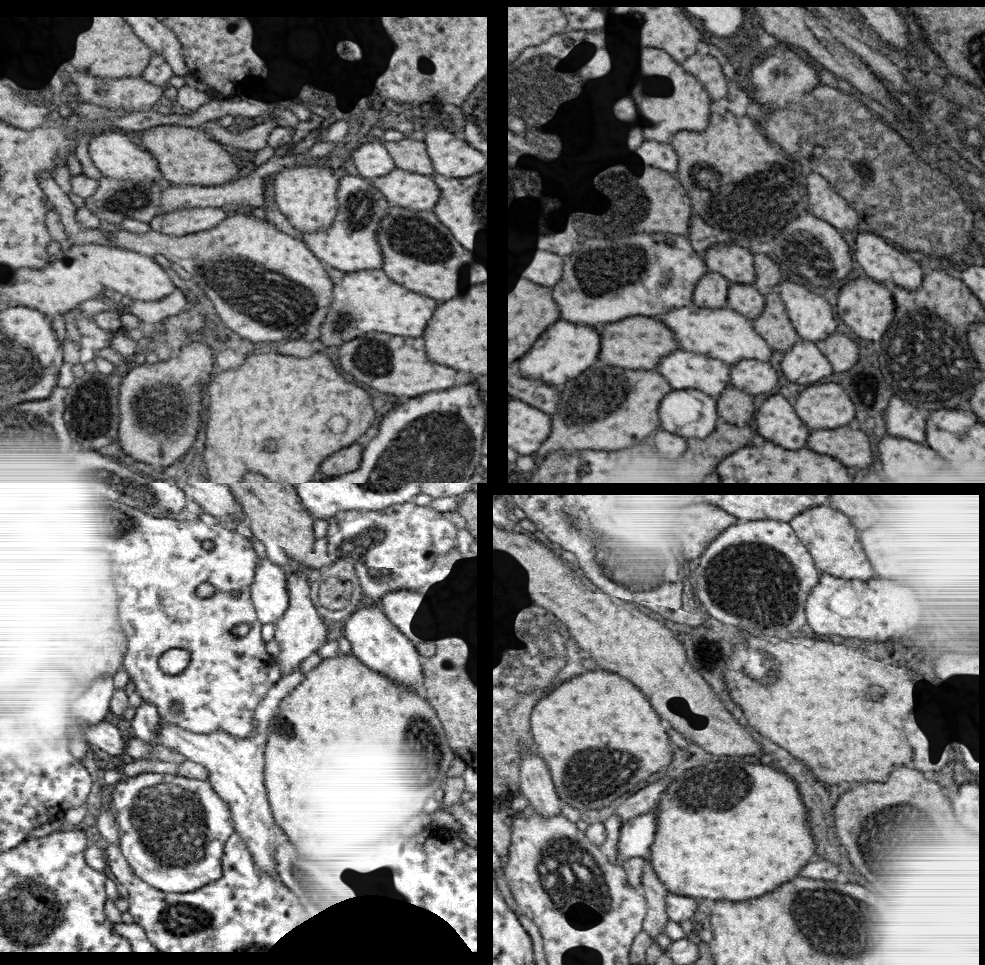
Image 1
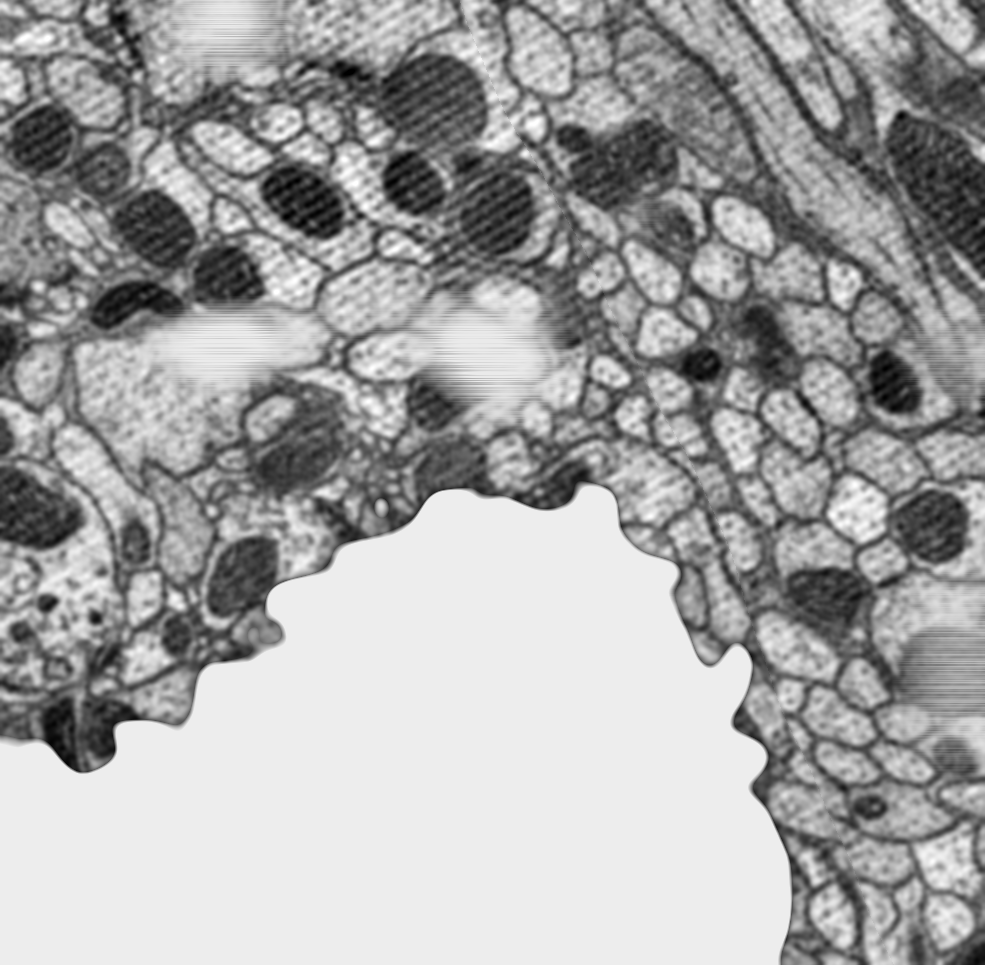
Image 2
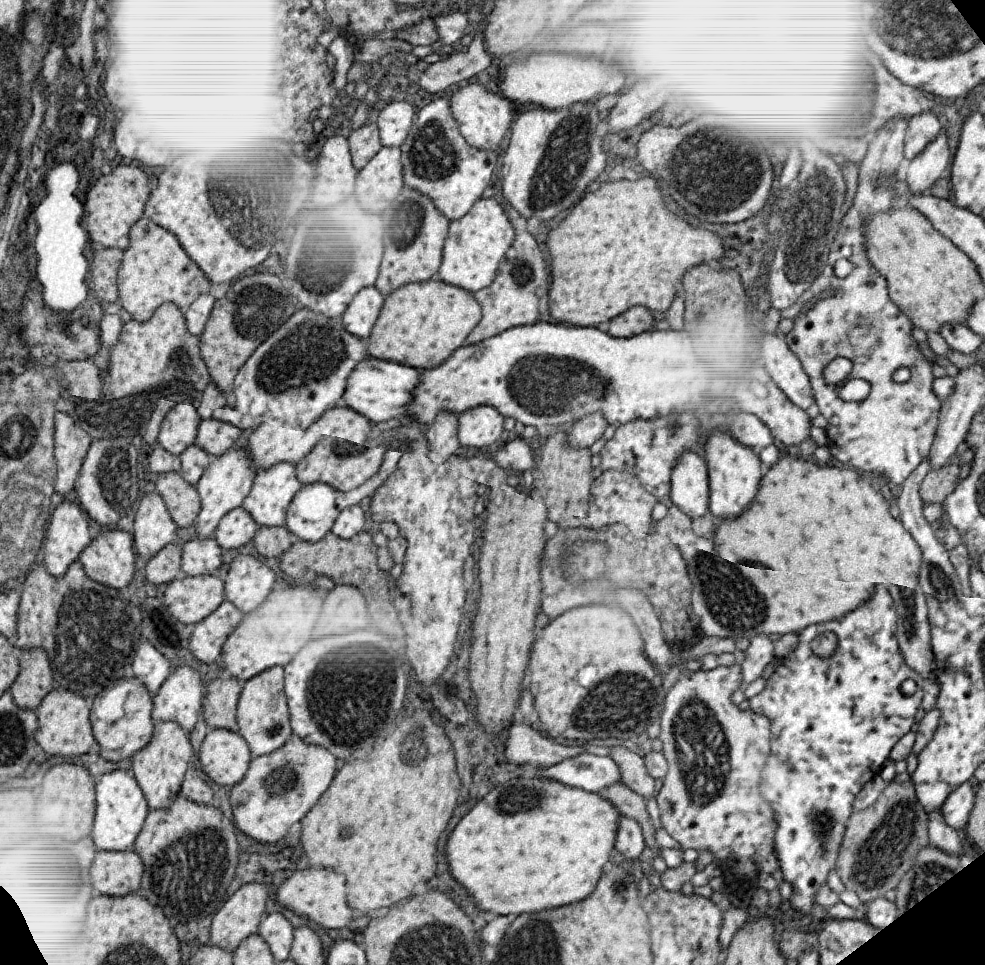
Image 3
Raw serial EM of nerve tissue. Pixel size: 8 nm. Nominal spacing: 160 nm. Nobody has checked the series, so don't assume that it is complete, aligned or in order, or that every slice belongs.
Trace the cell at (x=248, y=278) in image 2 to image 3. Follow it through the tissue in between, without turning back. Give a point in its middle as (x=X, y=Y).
(x=477, y=242)

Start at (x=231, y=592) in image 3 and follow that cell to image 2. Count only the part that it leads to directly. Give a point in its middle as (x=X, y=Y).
(x=631, y=417)

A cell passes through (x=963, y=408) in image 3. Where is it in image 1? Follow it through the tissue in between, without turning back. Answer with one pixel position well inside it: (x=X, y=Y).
(x=237, y=766)

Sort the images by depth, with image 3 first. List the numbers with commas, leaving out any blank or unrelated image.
3, 1, 2

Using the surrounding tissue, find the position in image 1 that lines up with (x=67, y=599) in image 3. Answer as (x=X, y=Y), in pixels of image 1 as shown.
(x=932, y=325)

